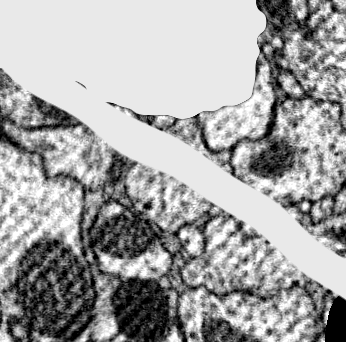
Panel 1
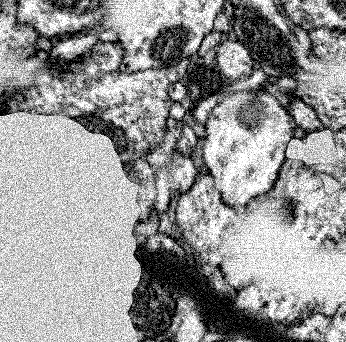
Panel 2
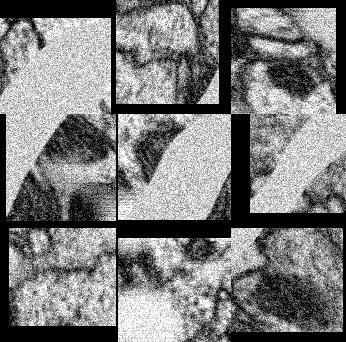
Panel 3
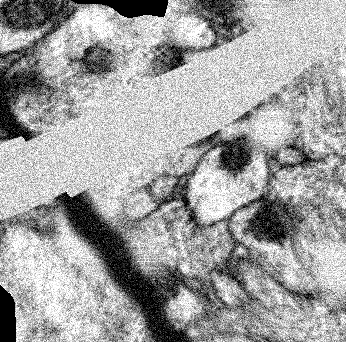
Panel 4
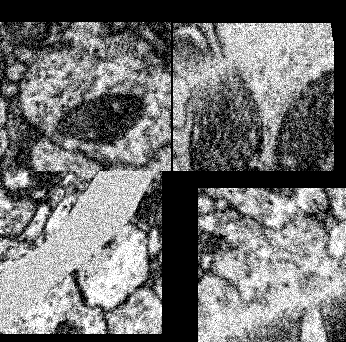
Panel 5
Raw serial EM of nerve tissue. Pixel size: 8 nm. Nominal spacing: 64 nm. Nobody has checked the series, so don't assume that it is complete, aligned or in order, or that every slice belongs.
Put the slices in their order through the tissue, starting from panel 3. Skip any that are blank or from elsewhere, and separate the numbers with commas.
3, 4, 1, 2, 5

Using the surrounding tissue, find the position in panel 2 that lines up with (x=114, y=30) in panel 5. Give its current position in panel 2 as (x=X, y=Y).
(x=75, y=54)

